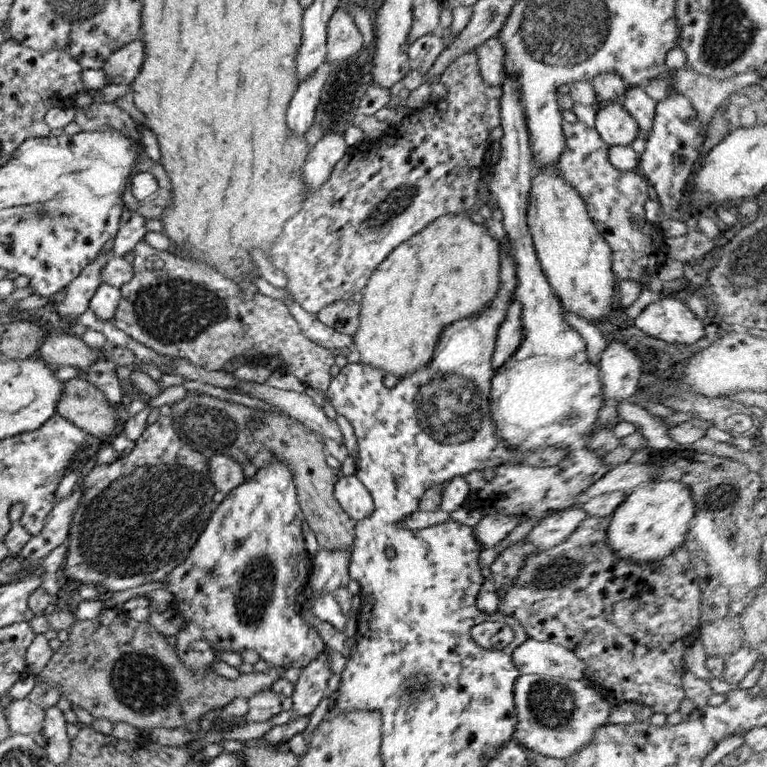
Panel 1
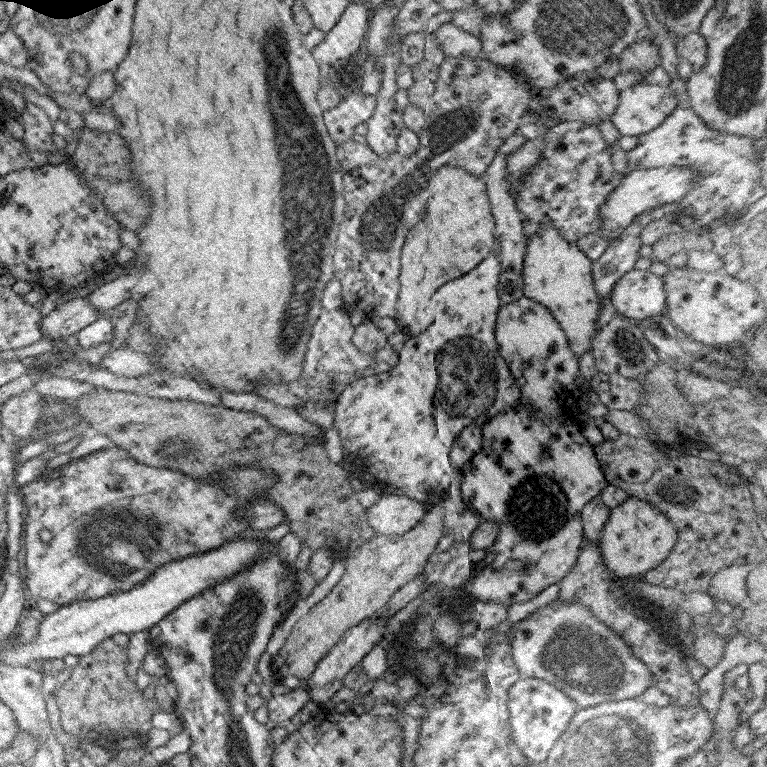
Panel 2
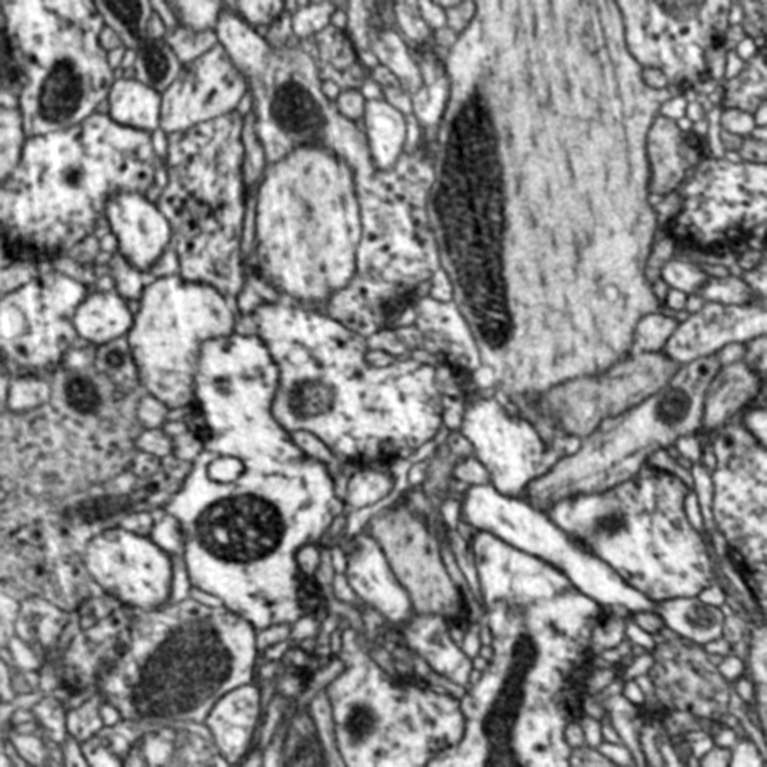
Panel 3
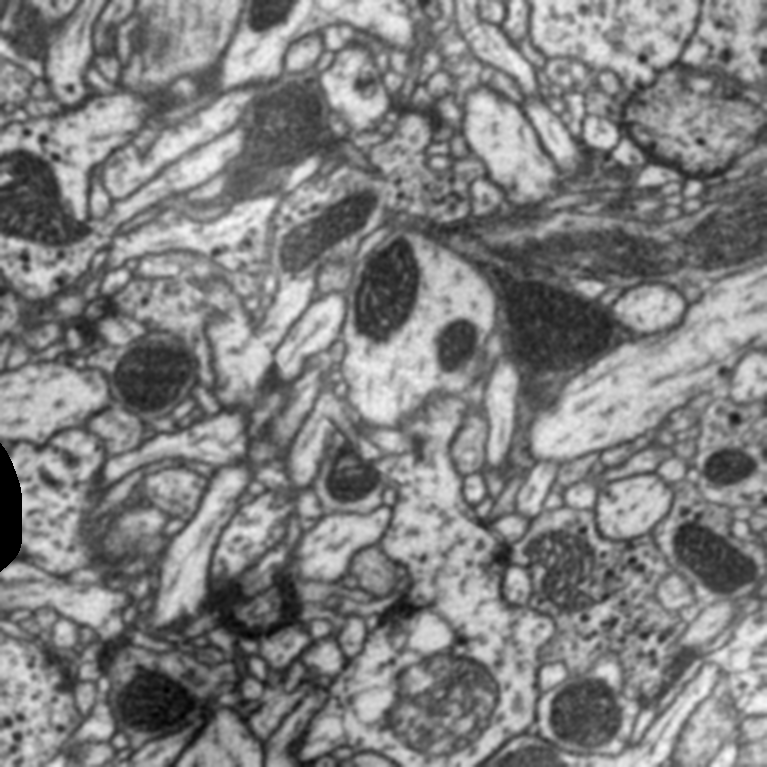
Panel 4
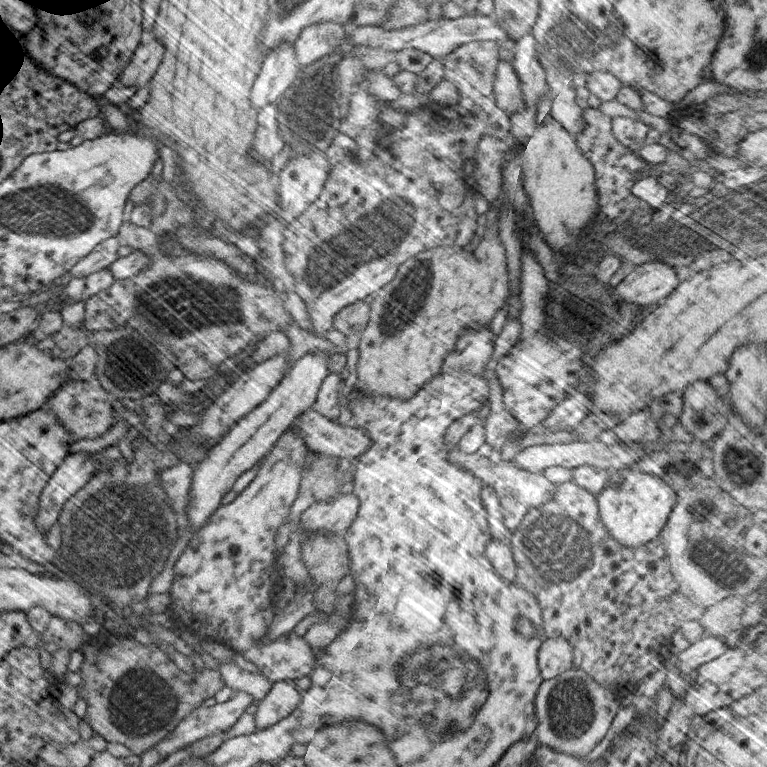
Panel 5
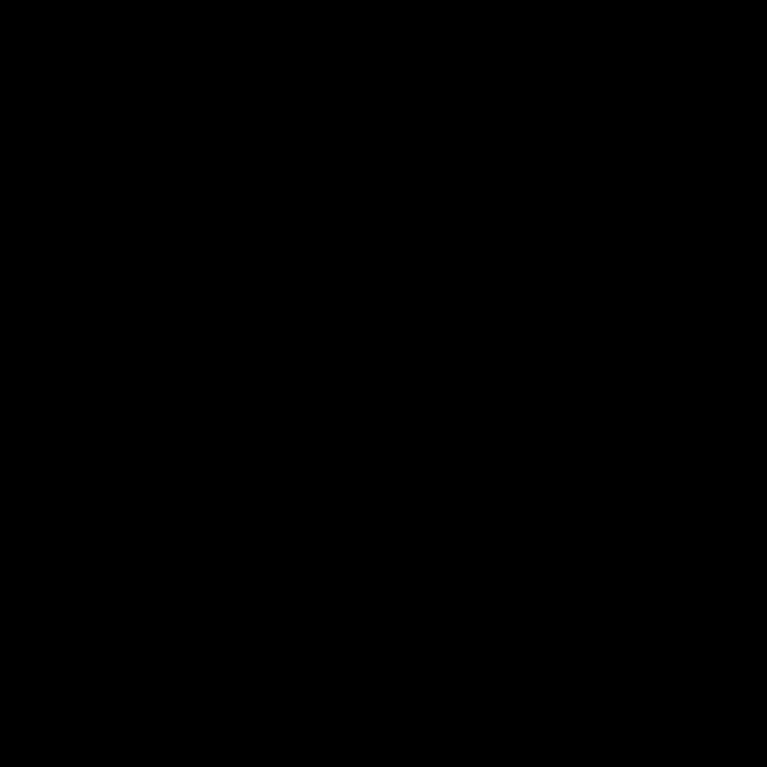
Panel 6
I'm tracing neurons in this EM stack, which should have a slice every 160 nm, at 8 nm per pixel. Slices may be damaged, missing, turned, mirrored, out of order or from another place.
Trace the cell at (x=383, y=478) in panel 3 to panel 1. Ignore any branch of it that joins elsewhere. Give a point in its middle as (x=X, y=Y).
(x=353, y=498)

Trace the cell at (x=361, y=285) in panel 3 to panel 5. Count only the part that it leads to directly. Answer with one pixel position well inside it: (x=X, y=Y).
(x=348, y=247)

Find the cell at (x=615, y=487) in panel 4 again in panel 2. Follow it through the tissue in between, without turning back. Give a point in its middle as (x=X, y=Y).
(x=638, y=536)

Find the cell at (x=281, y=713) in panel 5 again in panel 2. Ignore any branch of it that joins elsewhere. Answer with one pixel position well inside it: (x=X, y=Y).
(x=327, y=679)

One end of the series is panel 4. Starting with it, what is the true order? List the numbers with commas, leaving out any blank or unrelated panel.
4, 5, 1, 2, 3

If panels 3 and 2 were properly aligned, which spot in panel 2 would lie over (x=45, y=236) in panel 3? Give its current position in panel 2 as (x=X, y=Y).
(x=711, y=224)

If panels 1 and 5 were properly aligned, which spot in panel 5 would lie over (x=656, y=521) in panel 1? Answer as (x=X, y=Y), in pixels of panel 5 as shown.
(x=636, y=520)

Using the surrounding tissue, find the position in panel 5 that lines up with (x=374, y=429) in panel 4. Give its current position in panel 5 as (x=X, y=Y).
(x=368, y=438)

